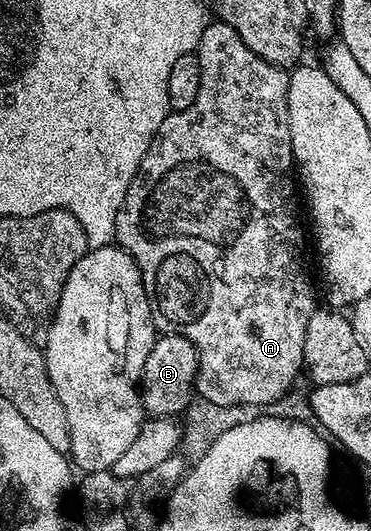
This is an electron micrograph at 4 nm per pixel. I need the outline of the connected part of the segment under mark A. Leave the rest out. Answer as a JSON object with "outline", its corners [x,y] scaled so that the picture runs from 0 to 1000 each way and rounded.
{"outline":[[[588,38],[571,40],[574,45],[550,47],[547,66],[536,70],[531,100],[536,119],[542,121],[542,173],[531,173],[531,188],[504,207],[477,207],[453,213],[447,226],[431,234],[429,245],[410,260],[402,279],[385,296],[383,315],[356,347],[337,362],[337,377],[326,384],[326,392],[310,409],[310,444],[307,454],[315,458],[318,469],[350,482],[375,514],[385,520],[385,546],[396,552],[396,569],[407,576],[407,608],[420,614],[431,631],[485,629],[509,640],[526,652],[526,667],[536,672],[536,697],[526,704],[526,734],[534,748],[563,753],[574,761],[596,761],[598,765],[706,765],[728,766],[728,757],[741,757],[784,725],[795,719],[806,697],[819,695],[817,657],[822,655],[822,640],[827,638],[827,612],[833,603],[849,593],[854,571],[849,571],[849,546],[838,540],[838,524],[827,518],[827,508],[817,503],[817,426],[806,420],[806,388],[795,382],[795,350],[784,345],[784,335],[774,326],[790,320],[790,292],[784,288],[784,220],[774,209],[774,156],[776,141],[765,137],[755,126],[739,124],[717,117],[704,105],[693,105],[668,90],[650,75],[650,68],[639,68],[639,60],[612,41]]]}

